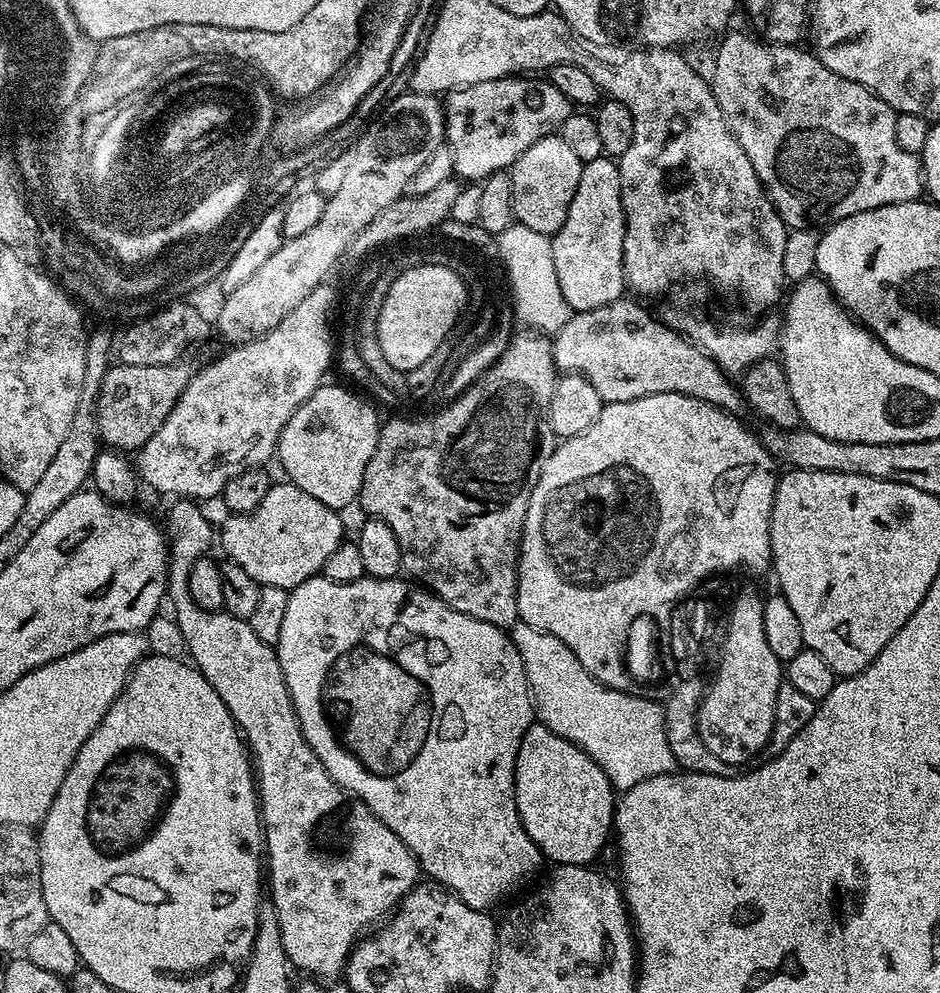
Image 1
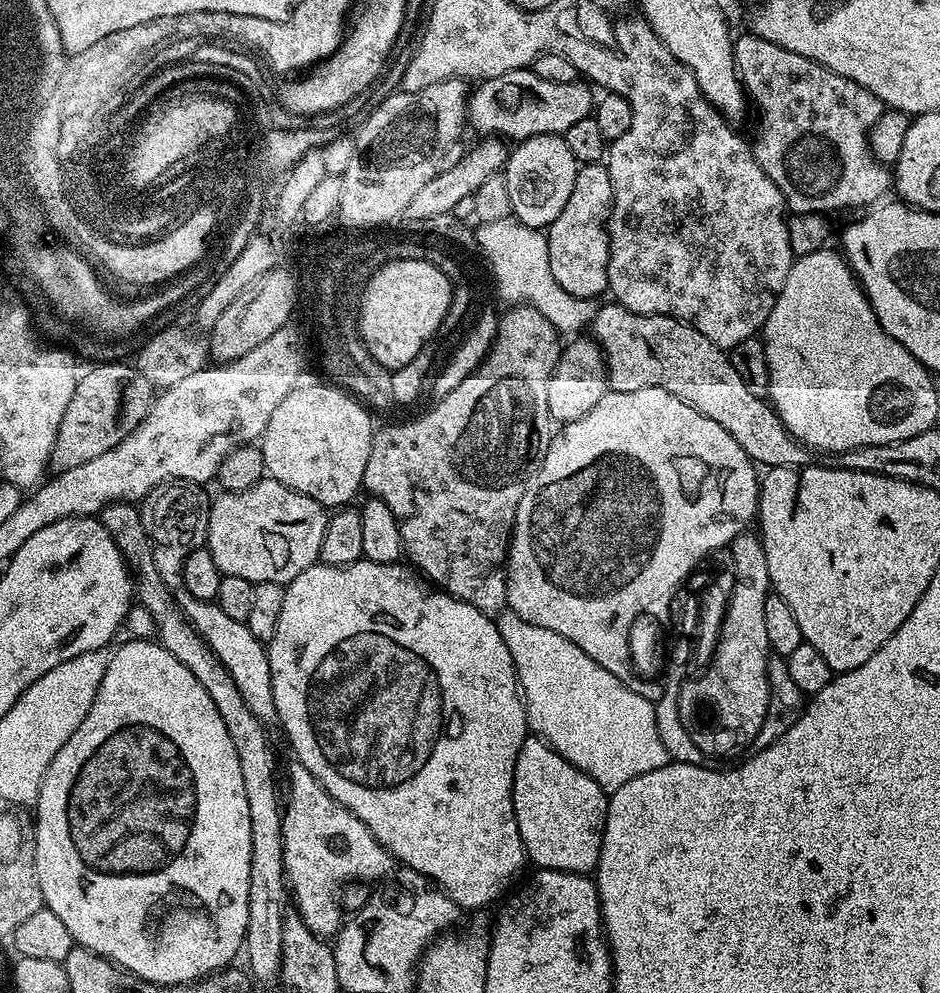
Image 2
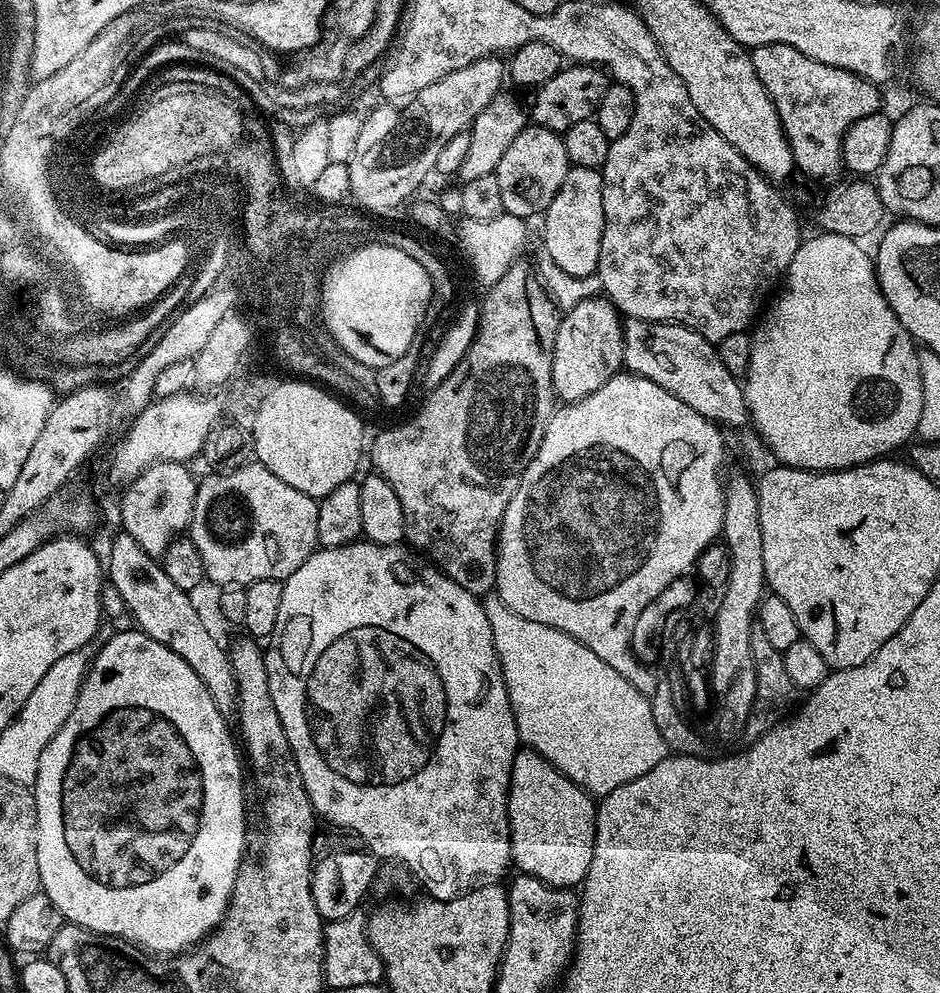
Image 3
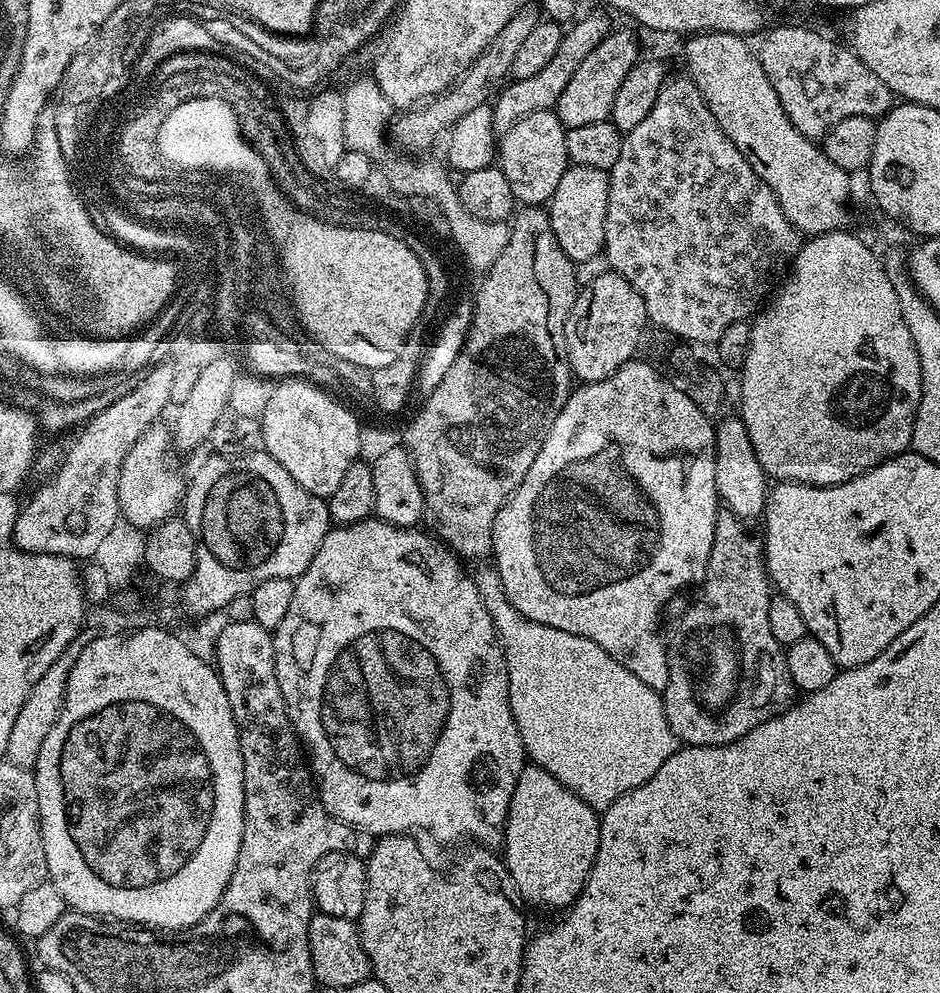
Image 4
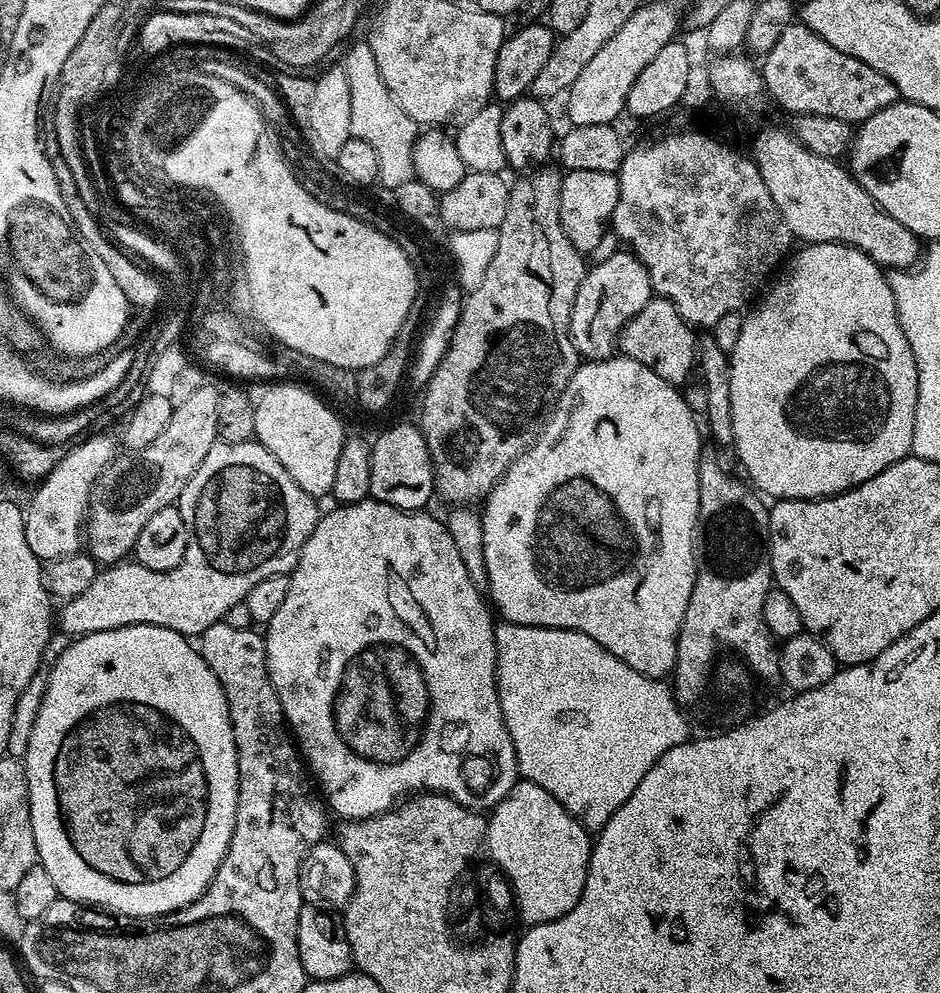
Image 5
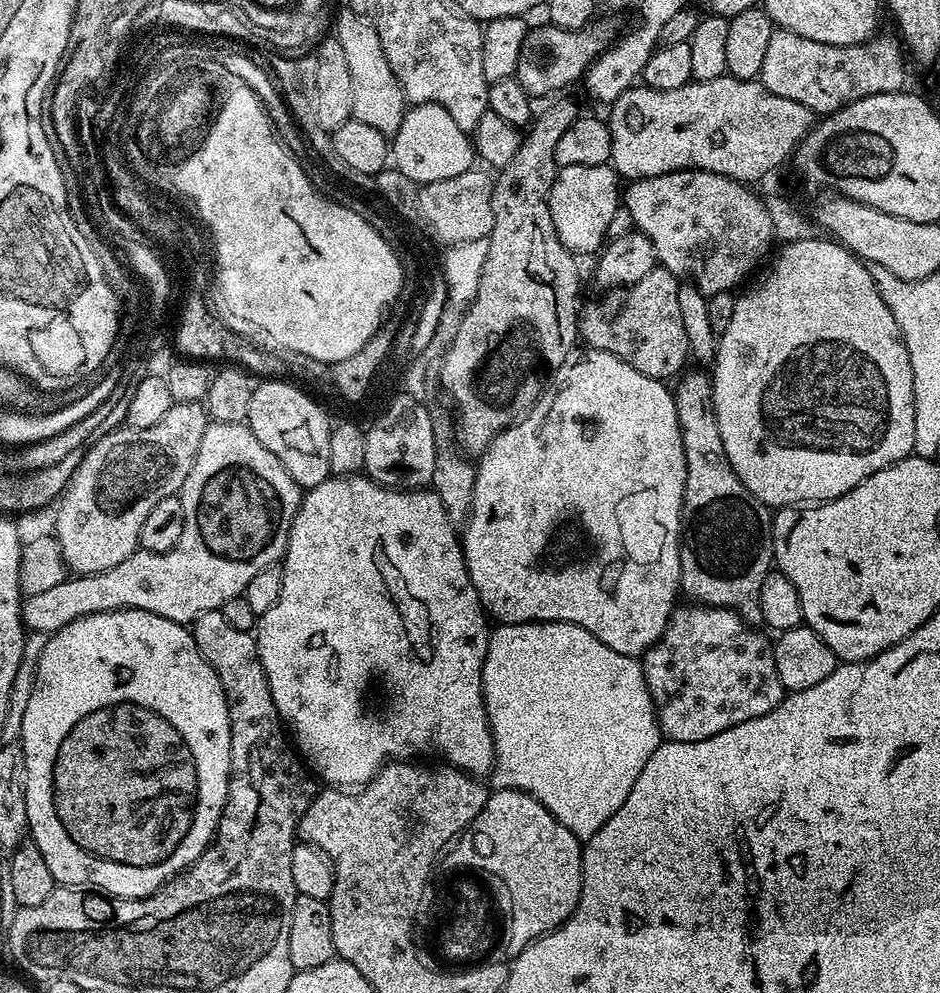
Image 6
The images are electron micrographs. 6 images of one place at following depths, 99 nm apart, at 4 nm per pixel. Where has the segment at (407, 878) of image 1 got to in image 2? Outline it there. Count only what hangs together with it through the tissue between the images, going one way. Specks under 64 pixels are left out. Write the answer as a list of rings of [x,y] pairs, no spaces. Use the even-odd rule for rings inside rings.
[[[170,480],[166,484],[158,485],[139,501],[142,526],[146,530],[148,541],[152,544],[154,566],[162,582],[175,598],[177,606],[180,607],[180,613],[190,622],[192,629],[204,639],[206,646],[210,646],[218,662],[222,662],[222,666],[234,680],[234,686],[238,686],[242,698],[246,698],[250,714],[254,714],[254,718],[268,726],[271,725],[270,722],[276,720],[276,707],[274,690],[270,686],[270,662],[265,641],[254,638],[245,621],[230,618],[209,601],[194,598],[194,594],[190,594],[190,590],[186,590],[182,582],[182,566],[186,558],[190,558],[194,550],[205,547],[208,539],[210,496],[204,491],[201,485],[190,484],[186,480]],[[292,762],[288,768],[288,796],[286,792],[286,799],[282,804],[282,842],[284,843],[284,875],[288,882],[288,891],[290,893],[290,900],[296,903],[294,908],[295,915],[300,917],[302,922],[306,922],[306,926],[312,931],[315,936],[321,938],[335,937],[339,932],[342,923],[342,900],[338,893],[341,891],[342,886],[347,885],[349,882],[379,882],[389,875],[394,868],[394,857],[392,857],[383,846],[378,842],[378,838],[374,838],[374,834],[370,834],[370,830],[365,826],[360,819],[354,814],[350,814],[350,810],[346,810],[346,806],[342,806],[330,793],[322,787],[314,774],[310,774],[310,770],[306,770],[306,766],[302,766],[299,762]]]

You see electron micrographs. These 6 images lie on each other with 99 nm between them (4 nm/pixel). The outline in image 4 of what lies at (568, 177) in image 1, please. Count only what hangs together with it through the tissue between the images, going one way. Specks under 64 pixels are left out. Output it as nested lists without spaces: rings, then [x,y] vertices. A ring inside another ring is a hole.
[[[555,111],[526,114],[510,131],[503,133],[498,144],[498,167],[510,181],[510,190],[517,205],[544,206],[558,190],[558,181],[569,166],[564,123]]]

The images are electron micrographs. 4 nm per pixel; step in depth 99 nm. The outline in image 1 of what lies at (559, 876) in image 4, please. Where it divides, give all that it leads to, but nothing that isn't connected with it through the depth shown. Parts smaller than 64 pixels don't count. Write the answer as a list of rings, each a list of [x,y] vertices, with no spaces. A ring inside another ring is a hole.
[[[533,722],[526,730],[526,734],[522,734],[522,746],[518,746],[518,758],[516,759],[516,805],[518,806],[518,814],[522,826],[526,830],[526,834],[538,846],[541,857],[552,859],[553,865],[558,864],[583,864],[585,866],[593,863],[592,859],[599,854],[604,848],[604,843],[609,843],[610,837],[614,832],[614,817],[616,814],[617,797],[614,795],[614,789],[610,781],[606,778],[604,771],[598,766],[598,762],[594,762],[594,758],[590,758],[590,754],[586,754],[574,742],[570,742],[566,738],[562,738],[558,734],[554,734],[554,730],[550,730],[546,725],[539,722]]]

